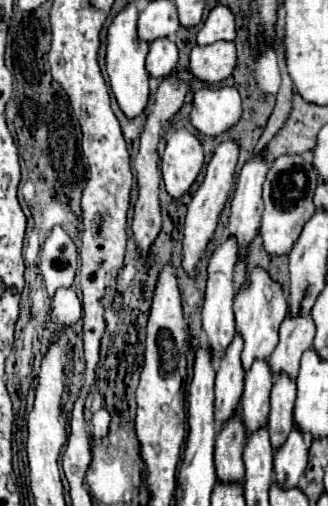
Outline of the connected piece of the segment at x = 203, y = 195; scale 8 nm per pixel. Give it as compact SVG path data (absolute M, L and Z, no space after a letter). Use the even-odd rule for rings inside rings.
M229 139L217 145L211 161L207 163L207 171L205 171L205 179L199 185L199 189L195 191L189 207L187 207L187 217L185 217L185 239L183 239L183 267L189 275L195 273L195 265L199 263L207 243L211 241L219 215L227 203L229 191L233 191L233 177L235 177L235 165L237 165L237 157L239 157L239 145L237 141Z

